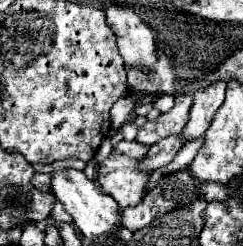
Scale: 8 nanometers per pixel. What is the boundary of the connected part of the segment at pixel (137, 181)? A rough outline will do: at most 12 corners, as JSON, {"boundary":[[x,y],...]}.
{"boundary":[[111,154],[95,180],[123,210],[141,202],[151,174]]}

